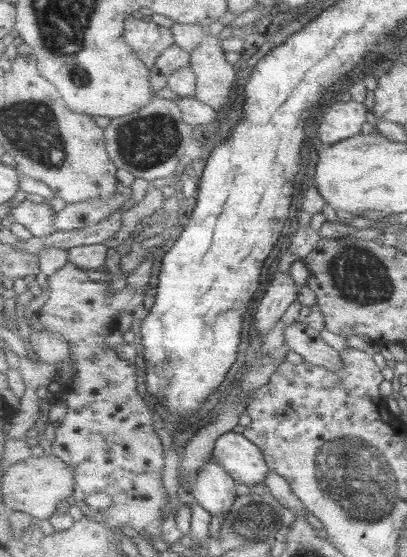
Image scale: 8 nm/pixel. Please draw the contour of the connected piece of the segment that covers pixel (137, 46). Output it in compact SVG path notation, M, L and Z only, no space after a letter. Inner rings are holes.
M145 17L141 19L127 18L124 35L126 43L150 69L154 67L157 59L175 43L171 29L166 29Z

